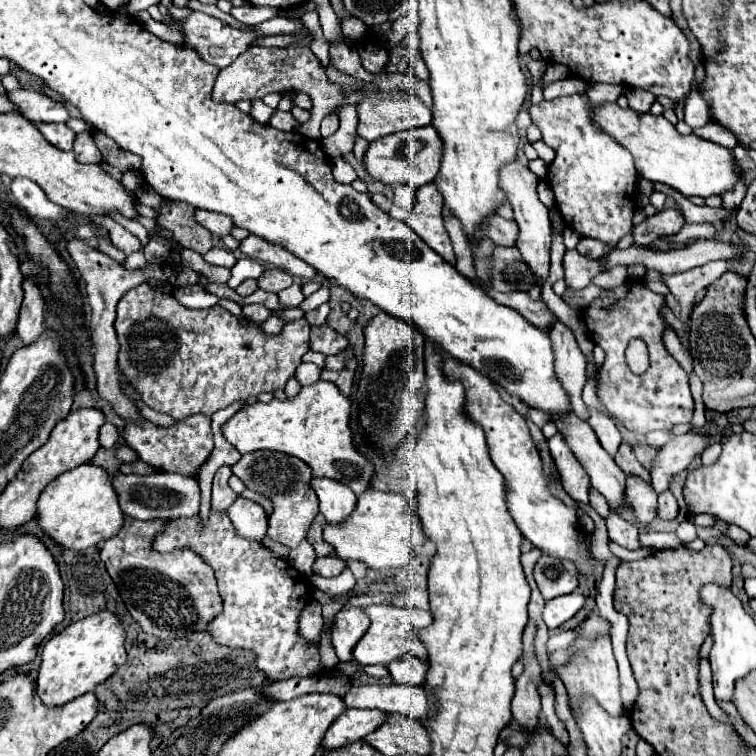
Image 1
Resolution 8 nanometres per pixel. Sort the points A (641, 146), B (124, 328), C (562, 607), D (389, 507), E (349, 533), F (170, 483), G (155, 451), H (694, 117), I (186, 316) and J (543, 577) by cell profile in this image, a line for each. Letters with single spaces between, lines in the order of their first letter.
A
B I
C
D E
F
G
H
J

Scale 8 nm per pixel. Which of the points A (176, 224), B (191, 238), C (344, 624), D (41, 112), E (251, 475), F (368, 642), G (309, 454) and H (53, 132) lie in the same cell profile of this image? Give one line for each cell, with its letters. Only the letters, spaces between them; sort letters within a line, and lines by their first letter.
A B
C
D
E
F
G
H

